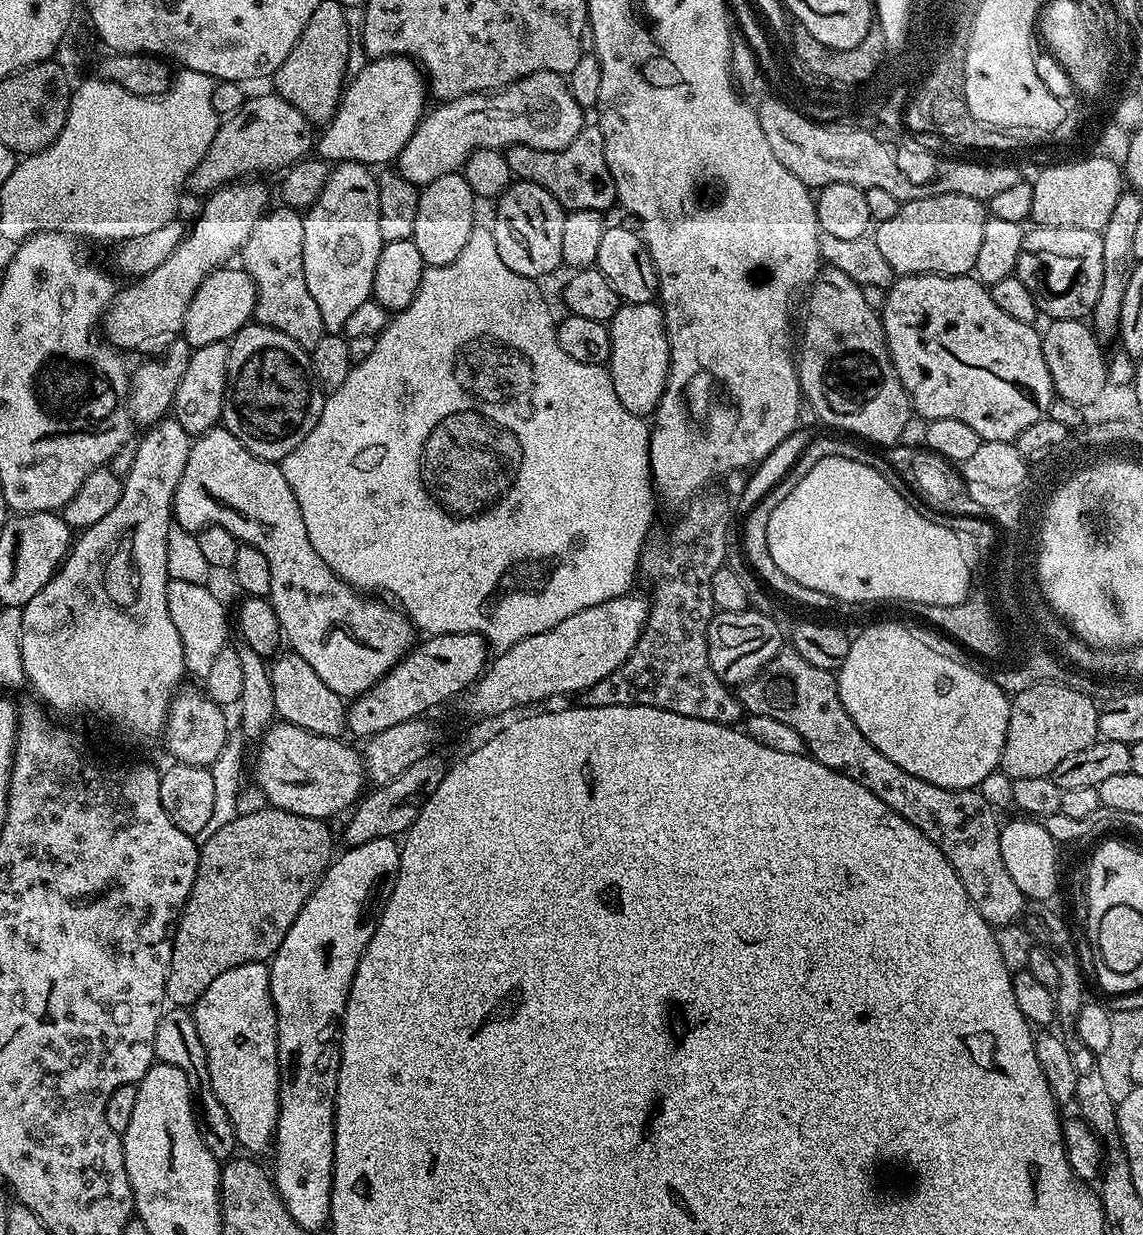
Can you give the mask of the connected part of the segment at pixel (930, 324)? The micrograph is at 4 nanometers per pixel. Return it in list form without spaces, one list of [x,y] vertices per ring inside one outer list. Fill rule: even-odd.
[[[975,275],[966,276],[900,276],[893,279],[887,289],[888,297],[884,300],[882,307],[882,319],[884,322],[884,337],[888,343],[888,353],[892,359],[894,370],[906,390],[908,399],[912,401],[912,410],[917,417],[924,416],[925,421],[937,420],[938,418],[958,418],[958,422],[966,422],[973,430],[978,430],[981,441],[1006,440],[1015,441],[1016,437],[1026,430],[1026,426],[1034,426],[1040,418],[1048,415],[1048,408],[1052,405],[1054,393],[1052,390],[1052,379],[1050,370],[1046,370],[1046,358],[1042,354],[1040,345],[1041,333],[1026,322],[1017,322],[1005,314],[1002,309],[994,303],[991,291],[976,279]]]

